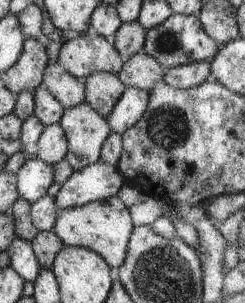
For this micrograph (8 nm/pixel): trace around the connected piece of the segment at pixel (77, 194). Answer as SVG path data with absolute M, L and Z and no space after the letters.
M98 161L82 170L73 171L67 182L61 184L55 203L61 211L94 201L105 201L116 197L126 183L117 167Z

